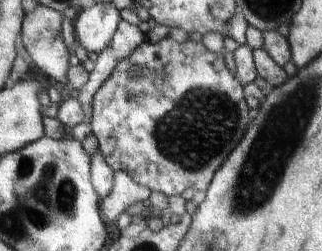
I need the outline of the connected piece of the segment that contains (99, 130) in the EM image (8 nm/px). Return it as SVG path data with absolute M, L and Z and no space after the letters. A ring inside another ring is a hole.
M168 35L164 39L157 41L157 43L152 43L146 39L129 57L125 57L125 59L121 59L117 63L117 67L109 75L109 79L103 83L97 95L95 95L93 116L92 128L94 135L98 139L99 150L105 153L107 161L109 161L109 167L113 171L128 173L133 181L137 181L139 185L143 185L150 192L161 192L167 197L181 196L183 192L187 191L187 187L192 188L194 191L197 189L205 191L211 187L212 178L219 171L221 165L224 165L225 159L228 159L233 149L240 145L240 141L243 140L245 133L248 131L247 125L249 125L249 109L247 109L247 103L245 103L245 97L243 97L241 83L227 71L225 59L223 59L221 52L209 51L209 49L205 48L203 42L195 42L188 39L179 43ZM159 69L163 69L167 73L167 79L157 85L152 79L153 71L159 71Z

